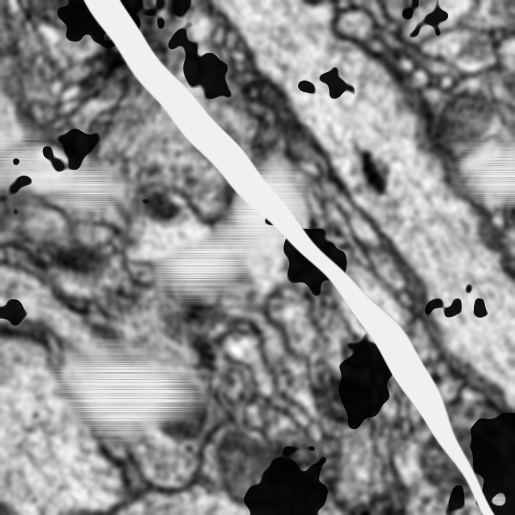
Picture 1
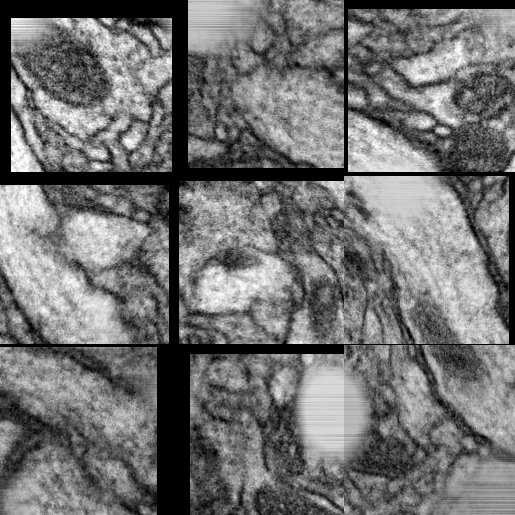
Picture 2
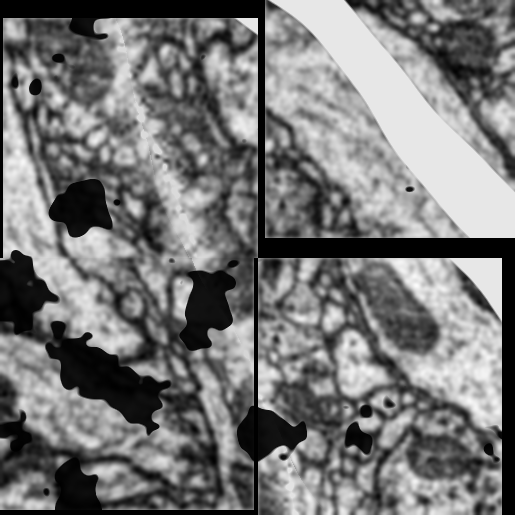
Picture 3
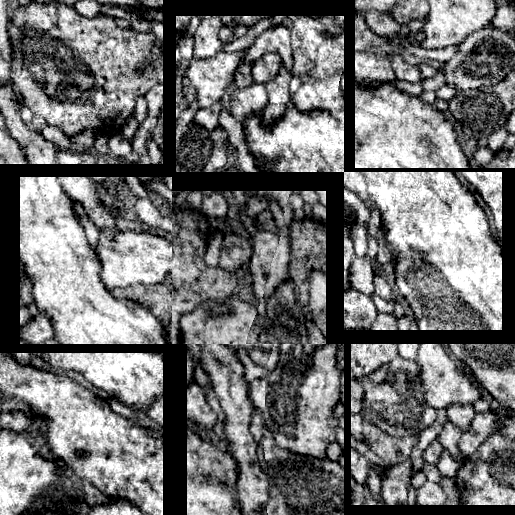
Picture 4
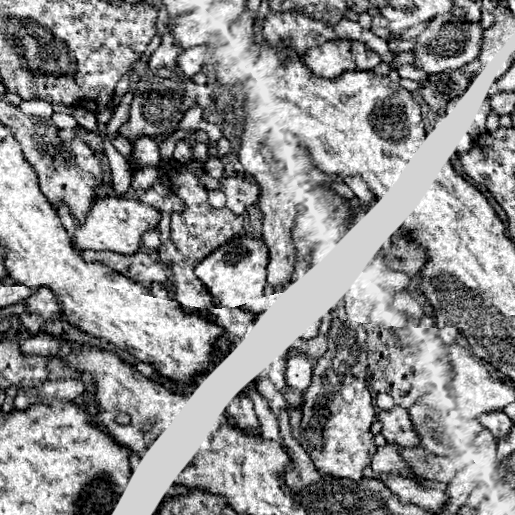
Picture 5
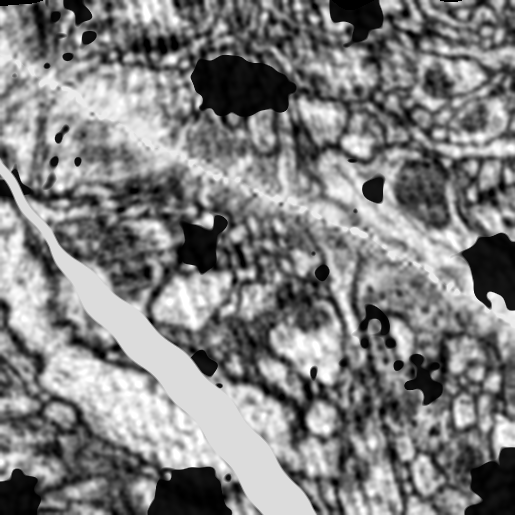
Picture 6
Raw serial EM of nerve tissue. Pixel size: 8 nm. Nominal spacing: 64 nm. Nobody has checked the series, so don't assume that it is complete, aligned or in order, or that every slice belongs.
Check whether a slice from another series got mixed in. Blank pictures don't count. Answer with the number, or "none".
none

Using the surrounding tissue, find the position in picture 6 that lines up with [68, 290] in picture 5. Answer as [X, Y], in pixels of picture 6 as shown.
[74, 397]

